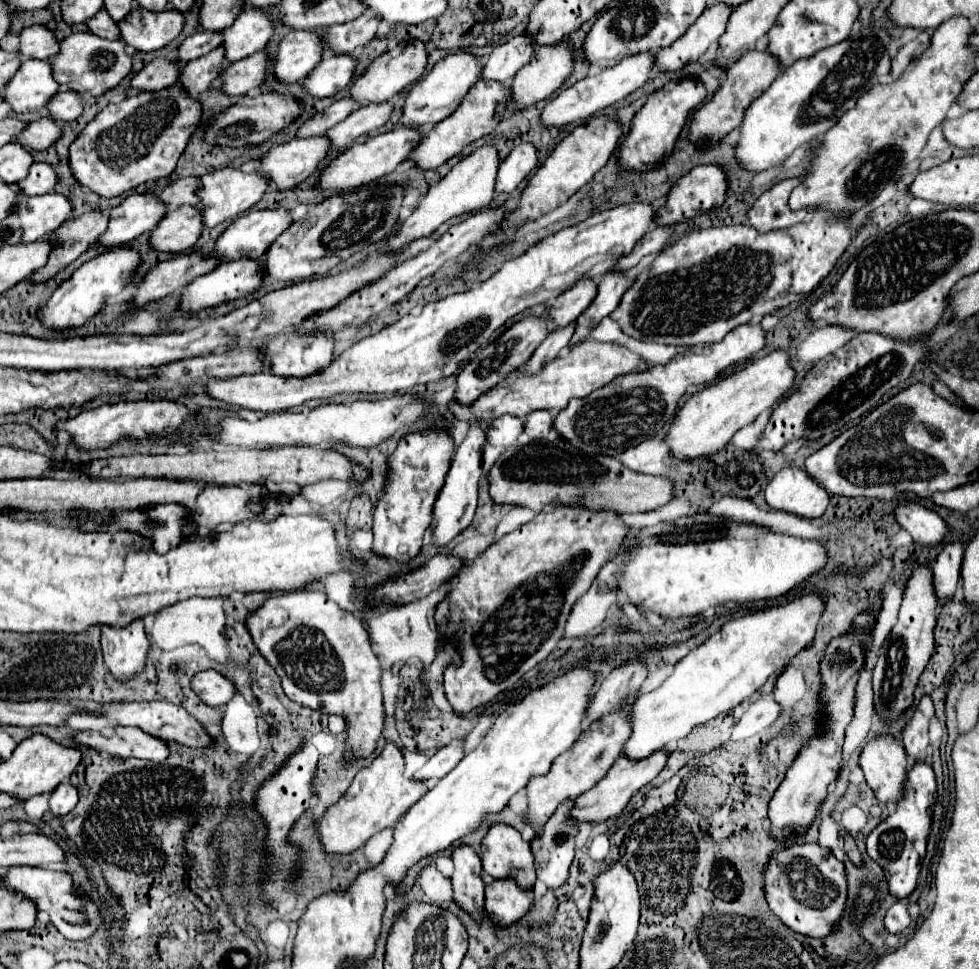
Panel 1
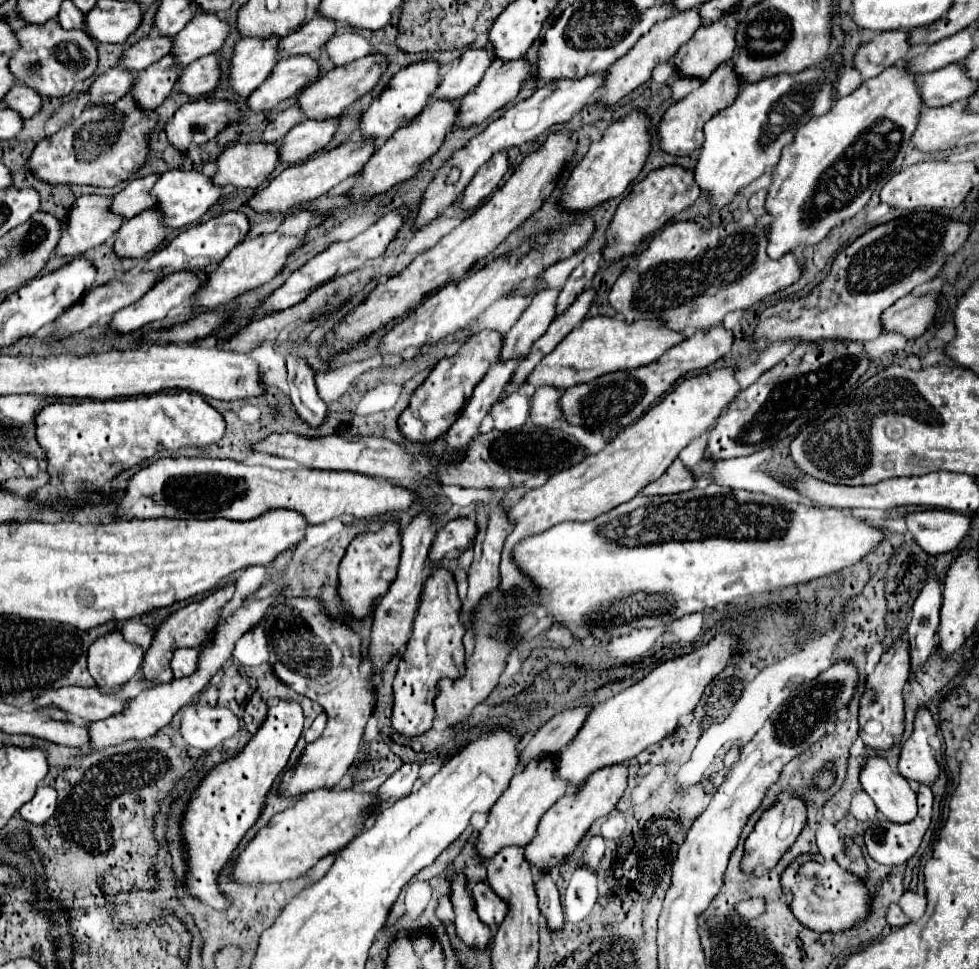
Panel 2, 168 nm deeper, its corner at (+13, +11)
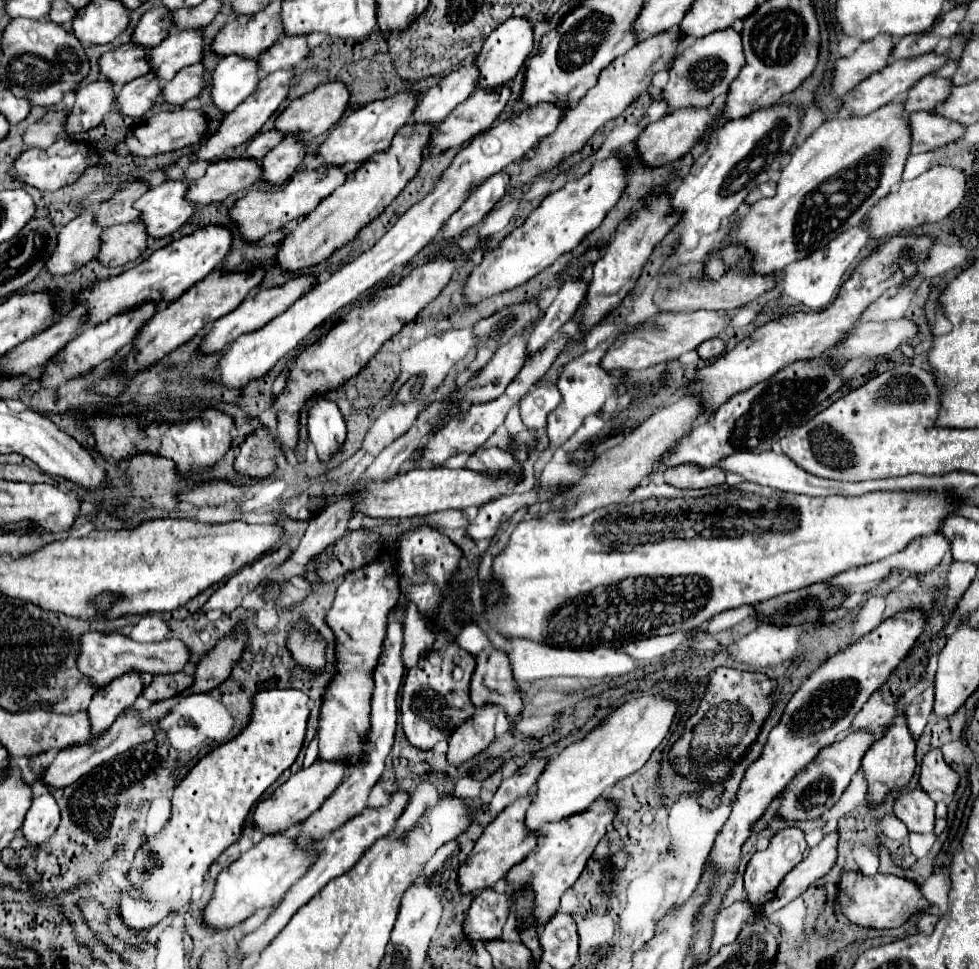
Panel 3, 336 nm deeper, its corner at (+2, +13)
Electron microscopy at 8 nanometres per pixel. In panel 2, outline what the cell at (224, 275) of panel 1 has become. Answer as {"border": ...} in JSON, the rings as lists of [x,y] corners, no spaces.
{"border":[[[175,272],[175,274],[169,274],[163,280],[159,280],[141,300],[137,300],[135,304],[131,304],[131,306],[121,308],[119,312],[115,312],[107,330],[113,332],[113,334],[131,334],[135,330],[141,330],[145,324],[149,324],[153,320],[163,320],[171,308],[175,308],[181,302],[193,298],[193,294],[201,288],[203,282],[205,282],[205,274],[193,274],[193,272]]]}

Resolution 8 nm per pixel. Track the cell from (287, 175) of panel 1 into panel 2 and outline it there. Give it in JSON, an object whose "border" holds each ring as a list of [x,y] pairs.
{"border":[[[235,144],[221,152],[215,164],[213,184],[255,190],[279,164],[277,144]]]}

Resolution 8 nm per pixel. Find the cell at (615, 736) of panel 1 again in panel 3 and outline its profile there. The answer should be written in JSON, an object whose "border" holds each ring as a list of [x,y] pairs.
{"border":[[[534,792],[520,796],[518,800],[514,800],[510,806],[506,806],[482,832],[482,836],[478,838],[476,846],[472,848],[470,856],[466,858],[466,862],[460,866],[458,870],[458,878],[460,878],[460,888],[464,888],[466,892],[474,892],[474,890],[484,890],[488,886],[494,886],[494,882],[498,878],[504,878],[508,874],[508,870],[512,866],[516,866],[520,860],[524,860],[536,846],[536,834],[532,830],[528,830],[526,826],[526,810],[532,804]]]}

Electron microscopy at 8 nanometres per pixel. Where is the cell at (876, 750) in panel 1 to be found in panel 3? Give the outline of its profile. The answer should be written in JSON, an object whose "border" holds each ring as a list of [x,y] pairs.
{"border":[[[922,788],[902,790],[894,800],[894,814],[910,832],[928,834],[934,830],[934,802]]]}

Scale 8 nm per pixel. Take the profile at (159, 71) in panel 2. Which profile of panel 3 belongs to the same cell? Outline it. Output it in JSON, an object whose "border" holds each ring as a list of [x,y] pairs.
{"border":[[[150,72],[146,76],[140,76],[140,78],[128,82],[120,90],[120,94],[116,98],[116,106],[126,116],[142,118],[156,104],[156,98],[160,94],[162,94],[162,80],[158,78],[158,74]]]}

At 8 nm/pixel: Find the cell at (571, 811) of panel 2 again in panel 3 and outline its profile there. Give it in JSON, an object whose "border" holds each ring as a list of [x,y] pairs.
{"border":[[[598,798],[592,802],[592,806],[580,814],[574,814],[570,818],[564,818],[560,822],[548,822],[548,826],[542,826],[538,832],[538,844],[534,848],[534,854],[530,852],[520,864],[516,864],[508,872],[508,894],[512,896],[514,888],[520,888],[524,884],[532,886],[536,892],[536,910],[534,916],[538,924],[544,924],[560,906],[560,896],[566,888],[570,888],[580,872],[584,870],[588,858],[592,856],[596,844],[604,838],[608,832],[608,826],[612,824],[616,816],[616,804],[608,798]]]}

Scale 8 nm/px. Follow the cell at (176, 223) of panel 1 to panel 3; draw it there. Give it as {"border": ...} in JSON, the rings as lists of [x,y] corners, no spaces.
{"border":[[[128,222],[110,226],[102,234],[102,248],[98,260],[104,266],[124,266],[126,262],[134,262],[146,250],[148,232],[142,222]]]}

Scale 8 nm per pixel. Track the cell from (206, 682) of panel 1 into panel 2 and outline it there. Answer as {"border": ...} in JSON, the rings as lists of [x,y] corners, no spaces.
{"border":[[[179,648],[177,652],[173,652],[171,658],[171,670],[175,678],[183,678],[189,676],[197,670],[197,660],[199,660],[199,650],[195,648]]]}

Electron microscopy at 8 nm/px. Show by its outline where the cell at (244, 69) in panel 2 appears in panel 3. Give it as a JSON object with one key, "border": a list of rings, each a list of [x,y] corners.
{"border":[[[230,54],[220,58],[212,76],[212,100],[222,112],[232,112],[258,88],[258,58]]]}

